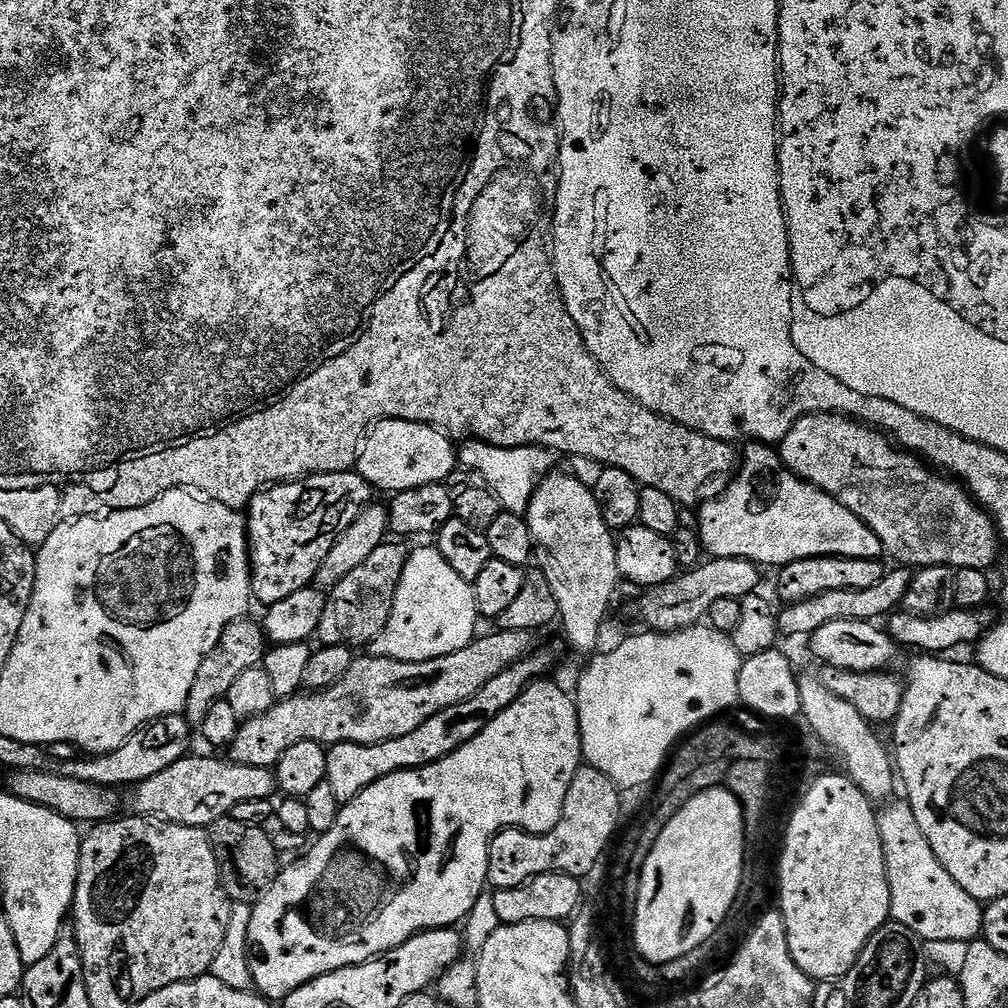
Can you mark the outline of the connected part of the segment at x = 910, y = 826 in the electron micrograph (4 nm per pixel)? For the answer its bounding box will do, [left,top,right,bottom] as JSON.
[878,802,984,942]

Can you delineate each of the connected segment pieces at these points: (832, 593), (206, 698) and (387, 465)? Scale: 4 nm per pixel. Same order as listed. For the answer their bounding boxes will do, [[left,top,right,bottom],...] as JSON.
[[778,566,913,638],[184,618,268,728],[355,420,458,494]]

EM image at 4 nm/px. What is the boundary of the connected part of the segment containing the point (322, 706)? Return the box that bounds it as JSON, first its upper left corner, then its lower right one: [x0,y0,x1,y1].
[230,631,537,770]

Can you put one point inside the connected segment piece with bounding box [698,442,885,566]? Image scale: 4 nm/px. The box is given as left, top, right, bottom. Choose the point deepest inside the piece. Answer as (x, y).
(767, 515)

